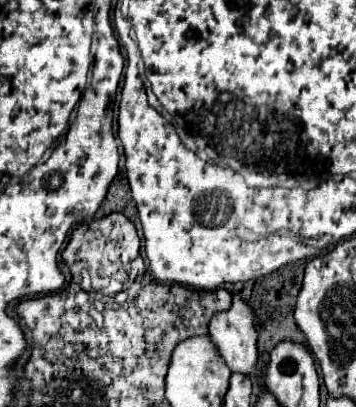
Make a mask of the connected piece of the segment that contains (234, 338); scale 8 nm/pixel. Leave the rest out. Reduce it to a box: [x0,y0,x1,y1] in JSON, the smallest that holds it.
[210,294,258,374]

